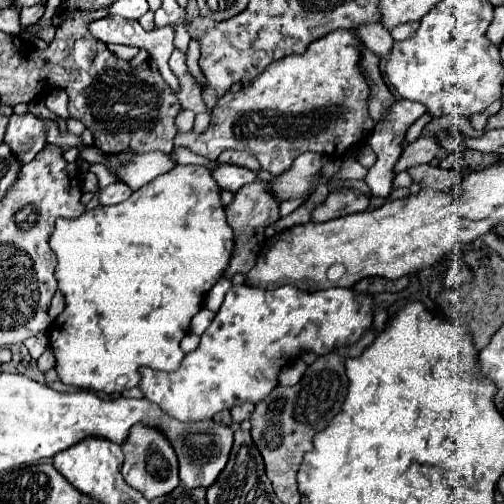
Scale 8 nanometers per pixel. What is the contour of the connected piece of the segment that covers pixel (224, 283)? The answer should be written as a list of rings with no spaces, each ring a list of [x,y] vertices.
[[[222,277],[212,289],[210,289],[210,293],[208,293],[208,299],[206,299],[206,307],[210,309],[210,311],[218,311],[220,309],[220,305],[222,305],[222,301],[224,301],[224,295],[226,295],[226,291],[232,287],[232,279],[226,279],[226,277]]]

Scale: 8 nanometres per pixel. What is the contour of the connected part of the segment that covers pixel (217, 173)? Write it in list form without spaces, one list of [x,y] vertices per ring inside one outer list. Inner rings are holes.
[[[220,165],[216,169],[212,169],[214,177],[216,177],[216,183],[222,187],[222,189],[228,189],[232,193],[236,193],[242,185],[250,183],[250,181],[256,181],[256,173],[244,169],[244,167],[236,167],[236,165]]]

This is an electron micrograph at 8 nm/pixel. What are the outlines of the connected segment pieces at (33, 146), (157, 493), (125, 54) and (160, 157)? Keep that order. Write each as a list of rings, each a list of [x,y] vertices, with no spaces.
[[[32,113],[12,115],[10,125],[6,129],[4,143],[12,145],[12,151],[20,157],[22,163],[28,163],[36,157],[38,151],[46,145],[46,119],[36,117]]]
[[[136,423],[130,427],[126,441],[120,445],[124,453],[124,463],[122,463],[122,475],[128,485],[138,489],[146,499],[162,497],[180,483],[178,477],[178,457],[164,433],[160,429],[148,425],[148,423]]]
[[[109,44],[107,47],[115,56],[127,61],[131,61],[140,51],[139,48],[127,45]]]
[[[160,151],[134,153],[132,161],[126,167],[122,167],[116,175],[120,177],[120,181],[128,183],[130,189],[136,191],[142,185],[150,183],[152,179],[156,179],[158,175],[170,171],[172,167],[174,167],[174,161],[166,153],[160,153]]]

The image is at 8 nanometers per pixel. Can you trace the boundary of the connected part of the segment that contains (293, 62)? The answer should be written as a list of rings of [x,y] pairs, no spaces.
[[[336,29],[328,35],[324,35],[318,41],[312,41],[308,49],[302,55],[288,55],[258,75],[250,85],[242,87],[240,91],[232,93],[228,91],[211,112],[211,123],[202,135],[192,133],[180,133],[174,139],[174,145],[186,145],[194,153],[204,155],[212,161],[226,151],[226,149],[238,149],[252,153],[262,169],[270,171],[272,175],[280,175],[284,169],[292,165],[292,161],[306,153],[306,151],[318,151],[318,153],[336,153],[342,155],[352,145],[362,141],[362,137],[368,137],[374,129],[374,121],[368,113],[368,99],[370,89],[364,77],[364,71],[360,69],[364,43],[356,35],[354,29]]]

